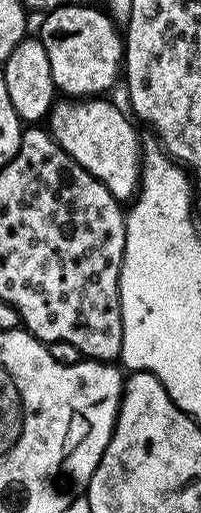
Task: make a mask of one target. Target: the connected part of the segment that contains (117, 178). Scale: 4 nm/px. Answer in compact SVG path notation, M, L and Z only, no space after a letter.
M60 99L53 104L52 112L48 114L46 118L47 128L50 130L53 139L58 142L62 148L65 149L73 159L80 164L83 169L90 171L90 175L94 175L94 179L98 179L104 186L110 191L110 195L114 195L117 201L121 203L128 203L135 198L139 188L140 188L140 170L142 168L142 137L136 134L137 126L134 124L133 118L129 116L127 112L123 113L118 106L112 101L104 101L108 99Z

